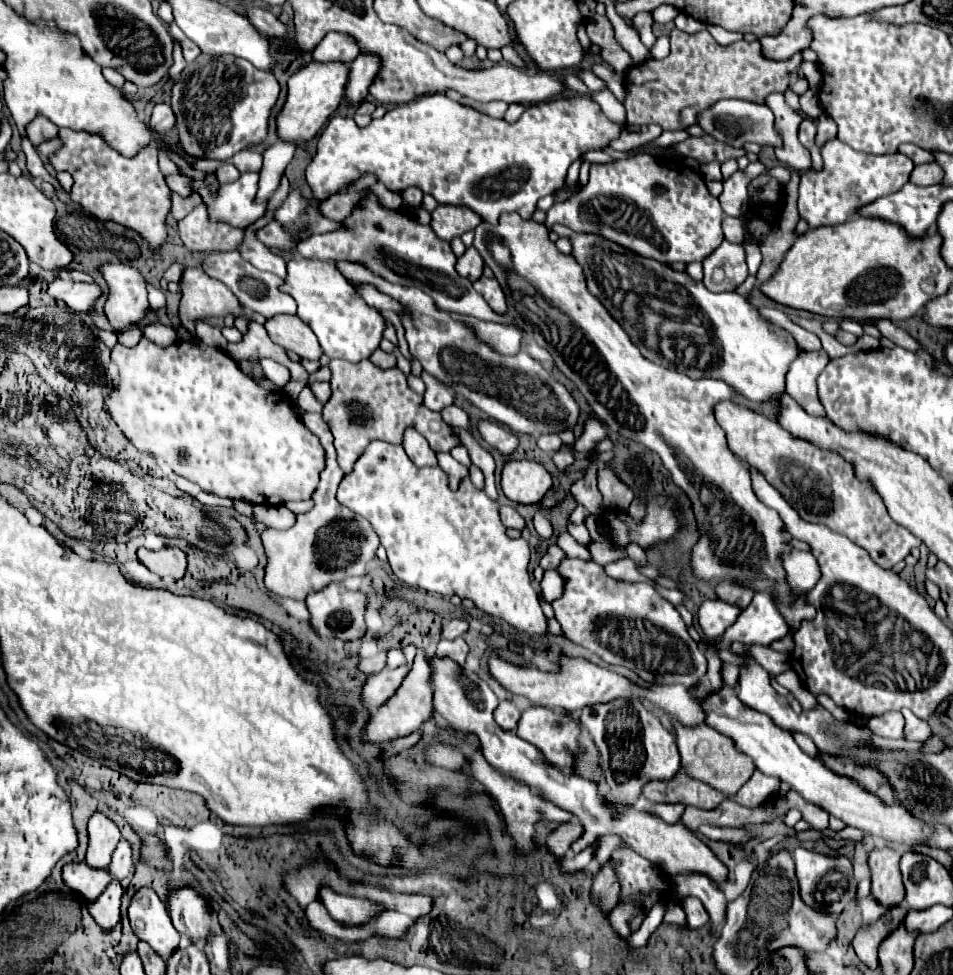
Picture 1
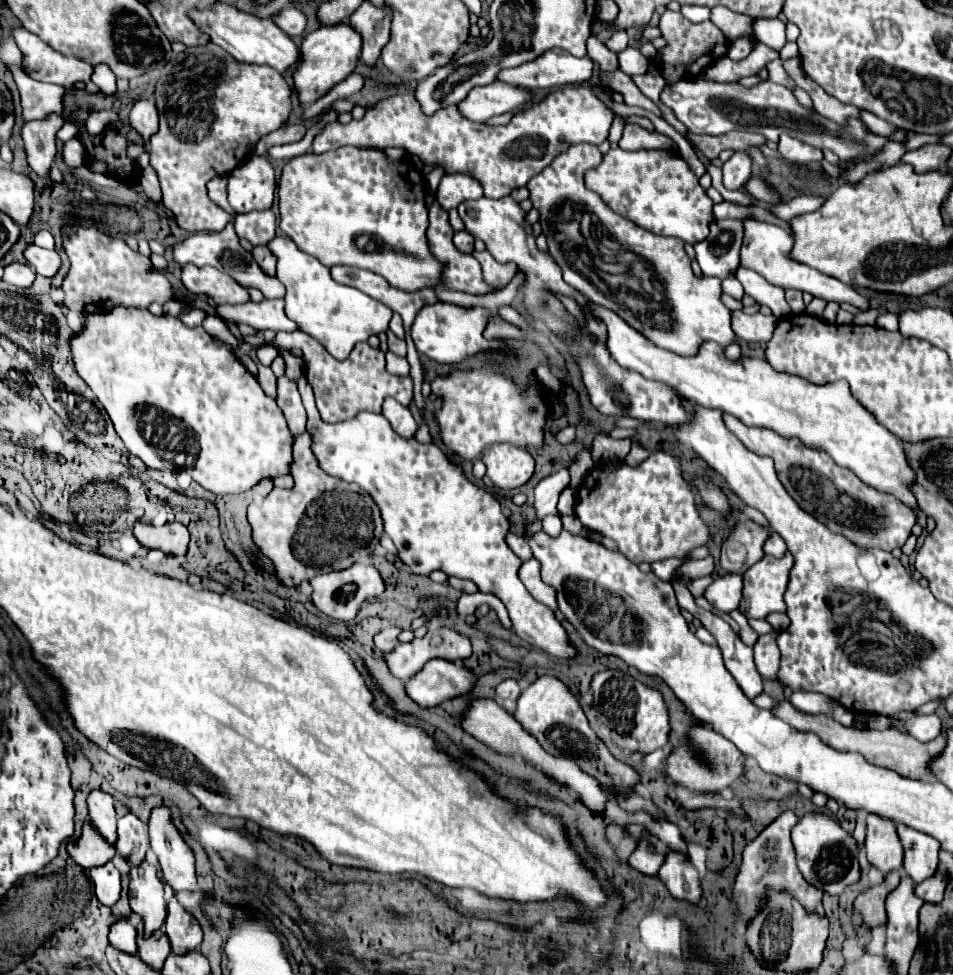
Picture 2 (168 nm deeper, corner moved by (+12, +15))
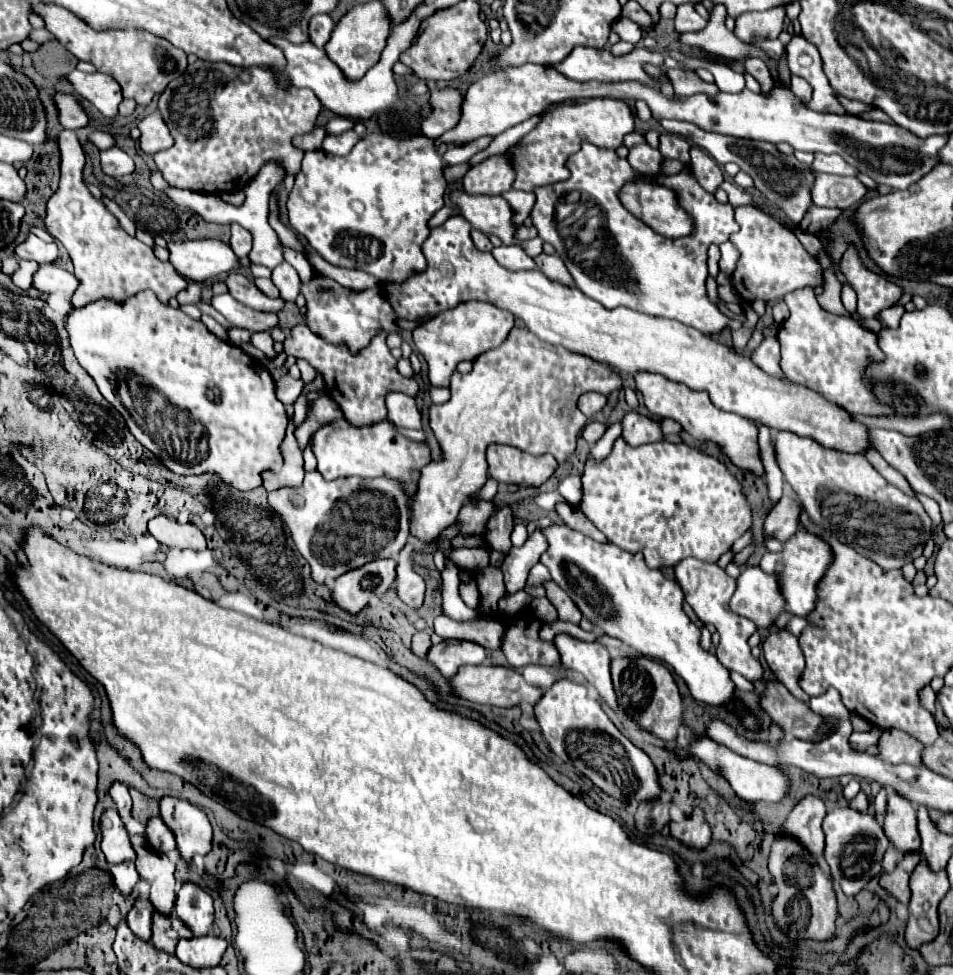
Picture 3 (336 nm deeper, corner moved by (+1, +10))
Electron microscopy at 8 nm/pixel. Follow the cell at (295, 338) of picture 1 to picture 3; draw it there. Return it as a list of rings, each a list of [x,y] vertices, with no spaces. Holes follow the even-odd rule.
[[[219,294],[211,298],[211,306],[225,316],[225,320],[231,326],[237,328],[245,328],[249,332],[263,332],[263,330],[271,330],[273,326],[279,324],[277,314],[267,314],[267,312],[257,312],[253,308],[247,308],[243,304],[239,304],[235,298],[227,294]]]

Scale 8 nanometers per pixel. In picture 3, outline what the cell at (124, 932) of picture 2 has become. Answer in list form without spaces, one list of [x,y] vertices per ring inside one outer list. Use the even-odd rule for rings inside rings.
[[[139,896],[131,908],[131,912],[127,914],[127,924],[129,928],[143,940],[151,940],[151,916],[153,916],[155,908],[151,906],[151,902],[143,896]]]

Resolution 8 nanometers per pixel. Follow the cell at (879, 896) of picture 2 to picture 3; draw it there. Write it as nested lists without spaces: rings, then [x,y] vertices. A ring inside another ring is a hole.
[[[915,850],[915,854],[903,854],[903,858],[897,862],[893,872],[881,874],[881,886],[887,892],[891,892],[899,902],[909,902],[911,896],[909,876],[919,860],[921,860],[921,850]]]

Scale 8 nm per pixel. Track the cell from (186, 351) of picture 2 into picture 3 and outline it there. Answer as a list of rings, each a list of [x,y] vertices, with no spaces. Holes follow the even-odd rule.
[[[143,290],[143,292],[127,298],[125,302],[101,298],[87,306],[73,308],[67,314],[65,328],[69,332],[71,348],[79,360],[79,364],[95,380],[95,384],[97,384],[99,392],[105,396],[105,400],[125,416],[133,436],[147,450],[155,452],[157,458],[175,474],[189,476],[189,474],[213,472],[213,474],[221,476],[223,482],[227,482],[229,486],[233,486],[237,490],[253,490],[253,488],[261,486],[263,470],[277,472],[281,468],[283,456],[281,456],[279,446],[285,438],[289,416],[285,412],[285,406],[275,396],[275,380],[271,378],[269,370],[265,370],[265,366],[257,358],[249,356],[239,346],[233,346],[233,344],[217,338],[213,332],[207,330],[207,326],[201,320],[189,318],[179,308],[171,308],[171,306],[159,302],[155,298],[155,294],[151,294],[151,290]],[[125,368],[133,376],[141,378],[149,388],[153,388],[161,396],[165,396],[177,408],[191,413],[195,422],[205,432],[207,446],[205,446],[205,442],[201,446],[199,446],[199,442],[195,442],[195,450],[191,450],[191,444],[183,444],[179,450],[167,448],[167,446],[163,448],[163,444],[159,444],[157,440],[147,436],[147,432],[143,432],[143,428],[139,428],[133,422],[133,418],[129,416],[129,412],[125,410],[125,406],[121,404],[121,400],[115,394],[113,382],[125,378]]]

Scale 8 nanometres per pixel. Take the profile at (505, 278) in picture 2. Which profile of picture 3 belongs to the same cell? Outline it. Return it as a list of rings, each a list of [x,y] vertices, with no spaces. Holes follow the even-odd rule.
[[[517,244],[493,248],[493,256],[507,270],[535,270],[537,268],[533,258],[527,256],[525,250],[521,246],[517,246]]]

